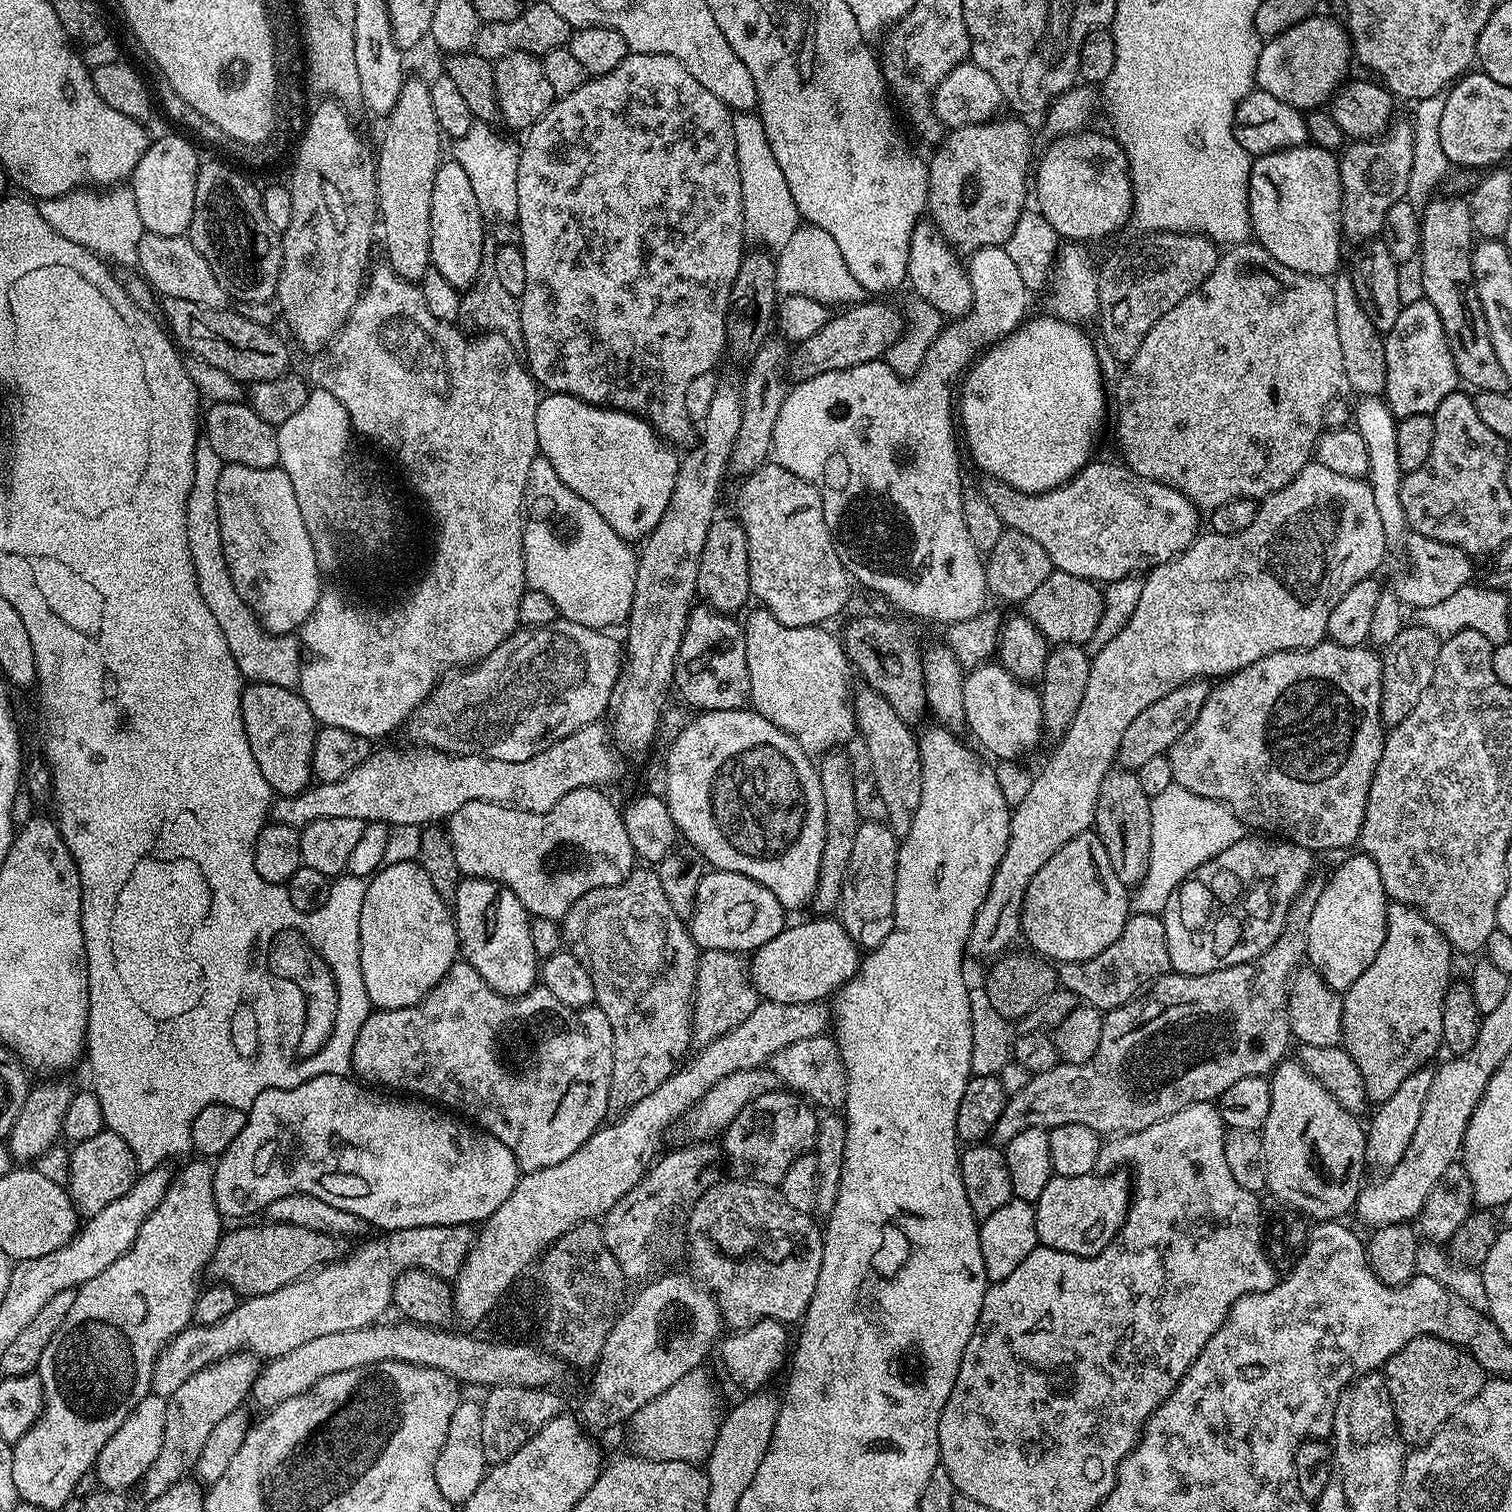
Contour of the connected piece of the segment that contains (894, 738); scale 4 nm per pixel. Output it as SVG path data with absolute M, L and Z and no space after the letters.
M867 686L861 689L861 692L857 696L855 693L854 696L858 736L866 742L870 750L874 778L878 782L882 799L886 801L888 811L886 823L896 837L903 838L914 822L914 814L922 798L918 736L909 724L902 722L902 718L898 718L894 706L890 706L890 702L886 702L884 696Z

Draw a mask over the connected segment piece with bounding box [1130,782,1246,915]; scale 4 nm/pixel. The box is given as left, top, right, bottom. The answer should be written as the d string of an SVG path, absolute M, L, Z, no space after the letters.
M1175 782L1162 790L1162 794L1151 797L1150 810L1150 866L1147 874L1135 887L1130 898L1135 913L1159 915L1167 906L1170 894L1198 866L1210 862L1222 850L1230 850L1234 842L1243 840L1246 826L1220 800L1202 798Z

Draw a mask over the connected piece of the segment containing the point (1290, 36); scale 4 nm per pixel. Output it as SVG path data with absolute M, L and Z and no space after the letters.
M1313 14L1307 20L1290 26L1282 34L1271 37L1261 47L1256 67L1255 87L1259 91L1301 110L1320 110L1345 83L1348 60L1353 59L1352 42L1339 19Z

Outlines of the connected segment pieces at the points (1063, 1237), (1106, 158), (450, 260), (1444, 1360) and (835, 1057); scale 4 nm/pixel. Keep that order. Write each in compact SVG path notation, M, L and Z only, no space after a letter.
M1116 1170L1111 1174L1093 1174L1078 1178L1053 1175L1052 1180L1046 1182L1046 1190L1042 1190L1042 1198L1034 1201L1039 1243L1043 1247L1075 1256L1096 1256L1102 1250L1106 1250L1106 1246L1116 1236L1116 1232L1128 1216L1130 1176L1124 1172L1127 1171Z
M1081 130L1072 133L1070 136L1061 136L1051 141L1052 145L1044 152L1044 157L1039 157L1038 163L1034 168L1034 200L1036 196L1035 207L1039 213L1044 216L1046 222L1050 224L1057 232L1060 238L1068 242L1082 242L1080 240L1100 240L1103 236L1112 236L1125 223L1126 225L1132 219L1132 176L1128 173L1128 159L1122 150L1122 146L1111 135L1103 136L1100 132L1088 132Z
M445 159L438 174L434 174L434 195L430 202L430 254L431 267L442 274L450 286L467 290L476 281L478 270L486 258L484 223L486 217L480 211L478 198L474 198L466 170L462 170L456 160Z
M1419 1336L1410 1341L1406 1346L1402 1346L1402 1350L1398 1350L1398 1354L1391 1356L1382 1369L1384 1384L1388 1388L1388 1397L1392 1399L1392 1405L1396 1411L1396 1422L1400 1426L1400 1439L1408 1446L1419 1446L1425 1444L1434 1433L1449 1420L1456 1411L1466 1402L1470 1402L1470 1398L1474 1398L1482 1391L1486 1383L1486 1373L1484 1367L1478 1363L1467 1350L1456 1348L1450 1342L1440 1340L1436 1336Z
M831 1035L802 1038L774 1054L770 1061L770 1071L785 1089L804 1097L820 1110L843 1109L846 1098L846 1070L842 1054Z

